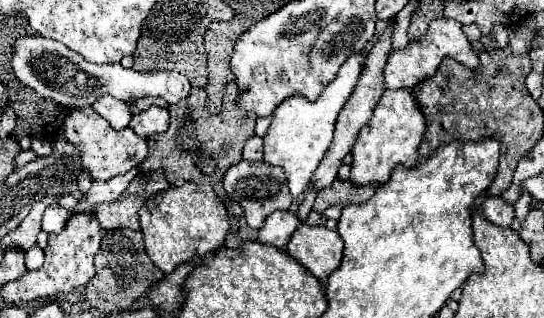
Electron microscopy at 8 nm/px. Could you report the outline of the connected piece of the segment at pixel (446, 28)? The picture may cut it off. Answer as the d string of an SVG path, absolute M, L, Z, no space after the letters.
M438 18L432 20L428 26L428 32L422 40L418 42L410 42L406 48L396 50L392 56L388 56L386 68L384 68L384 86L390 90L396 88L418 88L428 76L432 76L438 68L438 64L442 62L444 56L452 56L456 54L456 50L460 50L460 64L468 66L470 70L476 70L480 66L480 58L478 52L472 48L472 44L468 42L468 38L462 32L462 26L456 20L450 18Z

